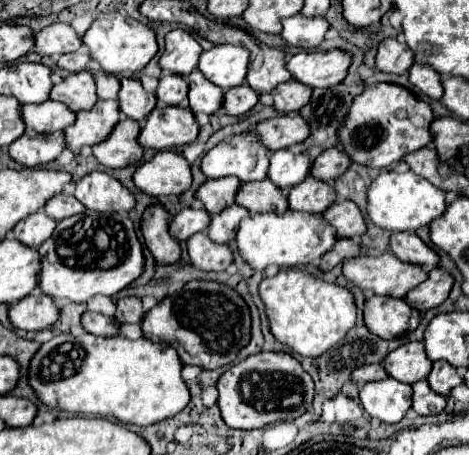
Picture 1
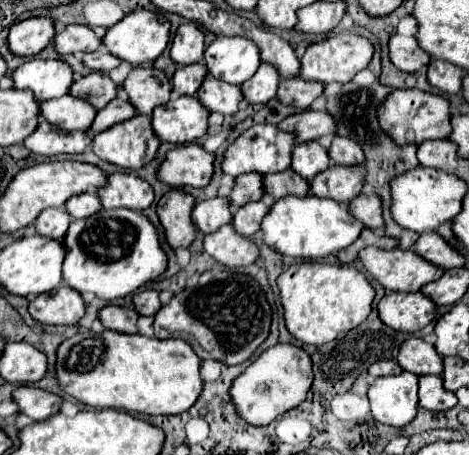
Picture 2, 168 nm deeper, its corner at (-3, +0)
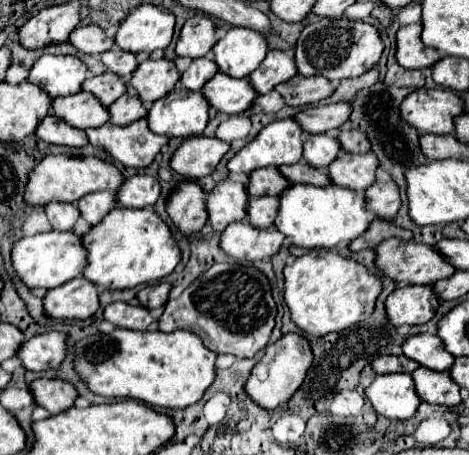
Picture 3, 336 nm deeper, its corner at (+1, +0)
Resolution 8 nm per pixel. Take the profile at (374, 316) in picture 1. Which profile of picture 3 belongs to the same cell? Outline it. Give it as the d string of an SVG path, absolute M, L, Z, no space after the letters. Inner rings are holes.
M405 285L397 287L385 301L389 323L423 325L435 317L437 297L429 285Z

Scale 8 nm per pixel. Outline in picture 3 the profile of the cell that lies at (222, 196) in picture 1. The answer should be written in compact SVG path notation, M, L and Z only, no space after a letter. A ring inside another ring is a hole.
M263 167L263 169L255 169L249 175L247 193L249 193L249 197L281 195L281 191L285 191L287 187L289 187L289 183L285 183L285 179L281 179L281 173L277 171L277 167Z

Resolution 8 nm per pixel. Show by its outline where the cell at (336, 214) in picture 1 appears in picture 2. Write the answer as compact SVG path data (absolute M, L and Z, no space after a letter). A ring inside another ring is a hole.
M359 195L349 203L351 213L369 229L379 231L383 227L383 213L381 213L381 197L373 195Z

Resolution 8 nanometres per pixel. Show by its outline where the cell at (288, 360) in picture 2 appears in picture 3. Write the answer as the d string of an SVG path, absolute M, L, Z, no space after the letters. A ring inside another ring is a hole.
M283 335L277 343L269 345L265 349L265 355L261 357L261 361L251 369L251 375L245 383L245 393L247 397L263 407L263 409L277 409L281 407L283 403L287 403L293 393L301 387L301 383L305 381L305 375L307 375L307 369L311 367L311 361L313 361L313 353L309 349L309 343L305 347L305 339L299 337L299 335Z

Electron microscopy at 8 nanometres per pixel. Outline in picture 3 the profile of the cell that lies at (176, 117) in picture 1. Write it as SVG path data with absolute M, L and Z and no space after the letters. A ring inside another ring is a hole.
M175 85L175 89L153 103L147 113L149 129L165 137L191 137L201 135L207 127L209 103L199 91L185 91L185 87Z

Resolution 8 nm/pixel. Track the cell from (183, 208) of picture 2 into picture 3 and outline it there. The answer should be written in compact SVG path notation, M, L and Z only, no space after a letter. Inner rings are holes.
M181 181L167 199L167 213L185 237L199 233L207 223L203 189L195 181Z

